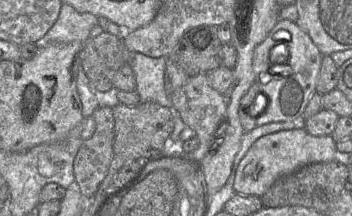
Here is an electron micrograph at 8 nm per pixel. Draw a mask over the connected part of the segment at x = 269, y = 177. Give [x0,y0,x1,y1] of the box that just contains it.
[233,128,336,197]

